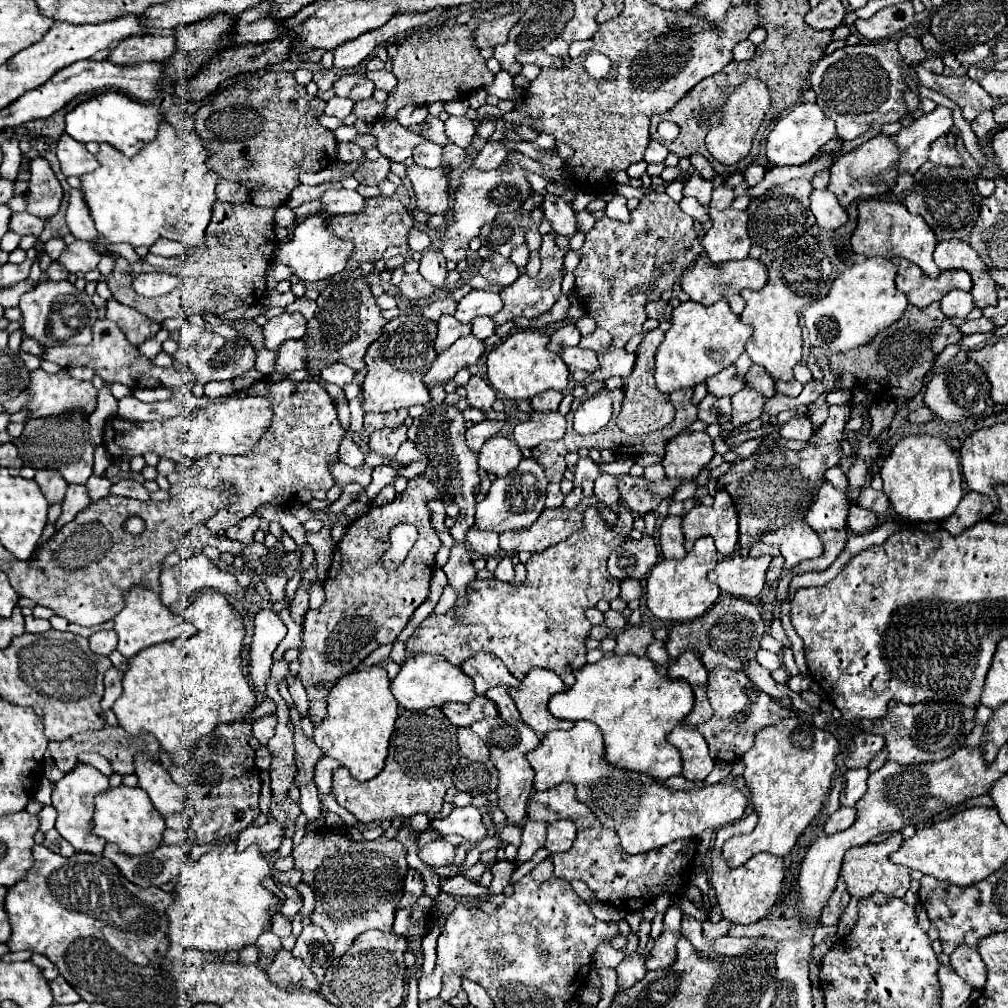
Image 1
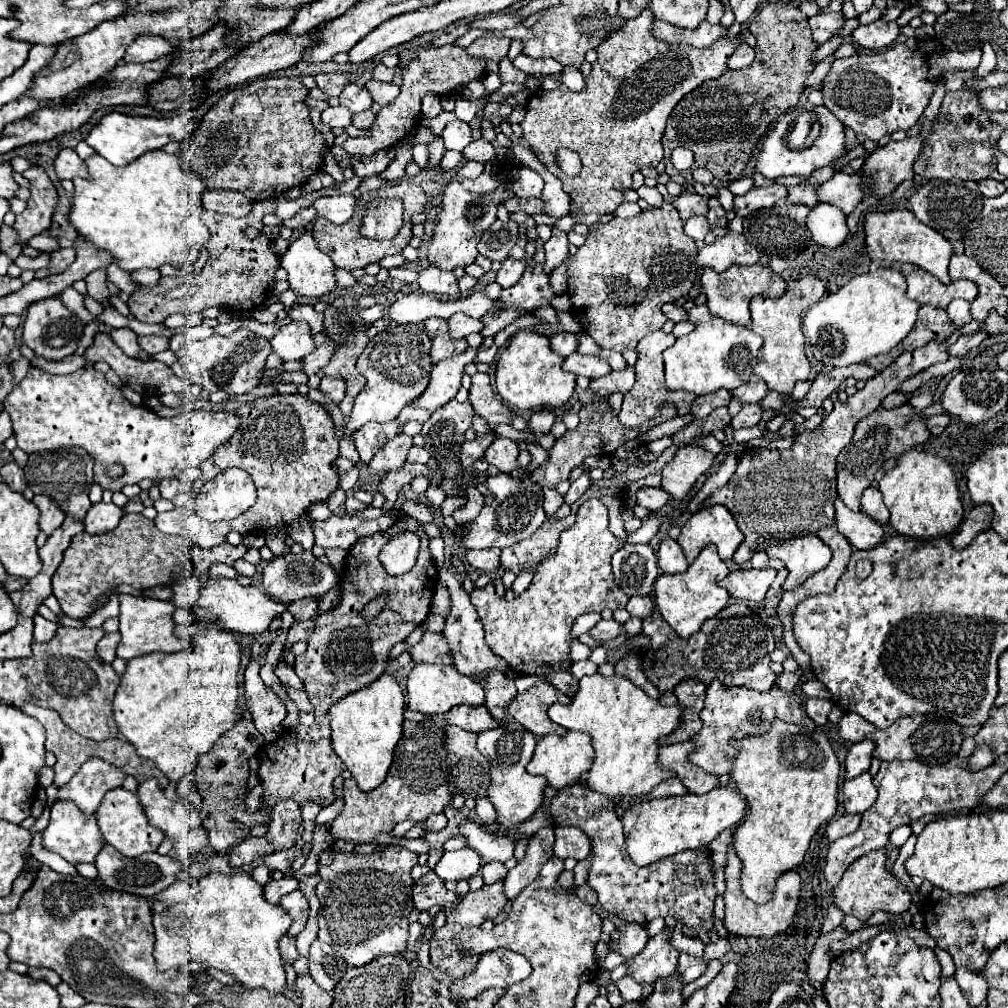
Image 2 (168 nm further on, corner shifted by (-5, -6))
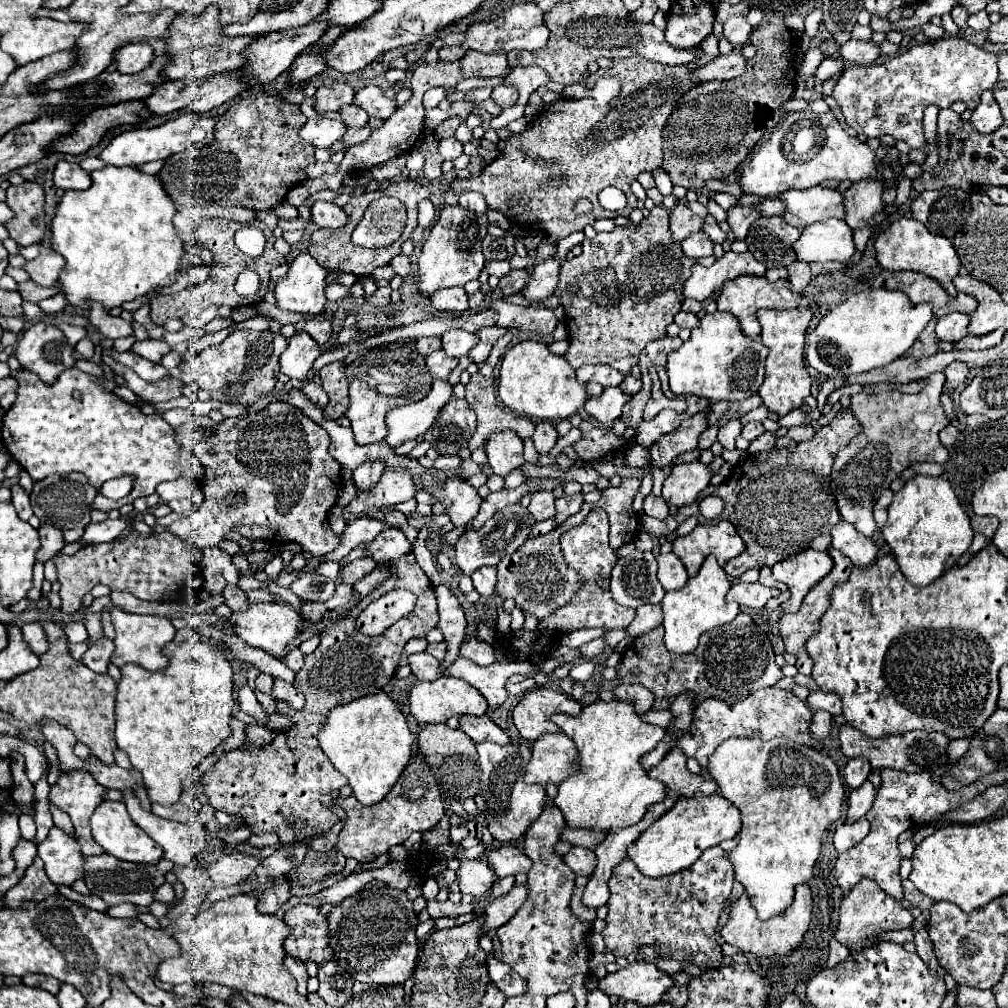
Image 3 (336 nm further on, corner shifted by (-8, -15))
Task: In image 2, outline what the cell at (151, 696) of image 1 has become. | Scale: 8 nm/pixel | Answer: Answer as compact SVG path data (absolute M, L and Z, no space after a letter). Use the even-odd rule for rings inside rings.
M199 620L187 626L179 636L187 638L193 648L185 652L151 652L147 656L137 656L129 660L125 674L121 676L121 684L115 692L113 714L119 726L119 732L135 746L137 754L155 762L155 766L171 780L179 782L185 774L195 770L197 758L213 748L213 744L233 728L239 720L239 662L241 662L241 646L235 636L223 628L217 628L217 622Z

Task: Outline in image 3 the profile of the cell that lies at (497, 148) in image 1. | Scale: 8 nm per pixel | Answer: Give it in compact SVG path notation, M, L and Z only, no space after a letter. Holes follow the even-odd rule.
M466 191L464 195L460 195L458 205L464 207L464 209L474 211L474 213L478 213L478 215L484 215L484 213L488 211L488 207L486 207L486 203L484 203L484 197L476 195L474 191Z

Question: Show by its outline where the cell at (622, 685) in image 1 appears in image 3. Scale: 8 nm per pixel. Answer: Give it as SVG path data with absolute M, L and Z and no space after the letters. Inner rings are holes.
M612 699L608 703L596 701L588 707L584 707L582 715L578 715L578 717L556 713L556 715L552 715L552 721L562 729L562 733L566 733L574 741L574 745L578 749L578 771L576 771L576 775L566 777L558 785L558 795L552 801L564 813L568 827L572 827L572 829L600 829L600 831L628 827L628 825L638 823L650 805L660 803L666 797L664 783L650 779L646 775L646 771L640 767L640 757L644 753L652 751L656 747L656 743L666 735L666 731L662 727L644 723L630 703L624 703L618 699Z

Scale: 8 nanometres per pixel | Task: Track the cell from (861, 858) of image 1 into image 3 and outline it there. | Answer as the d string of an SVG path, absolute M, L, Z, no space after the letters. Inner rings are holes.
M862 879L842 901L840 905L840 923L834 933L834 937L848 947L852 953L858 953L864 949L866 939L874 939L874 935L884 933L884 931L896 931L896 929L906 929L910 927L914 917L910 915L908 909L902 907L900 901L890 899L884 891L878 889L876 883Z

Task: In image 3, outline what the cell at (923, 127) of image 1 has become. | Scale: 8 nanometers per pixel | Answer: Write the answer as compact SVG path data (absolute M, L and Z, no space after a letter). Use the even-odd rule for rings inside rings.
M860 181L852 183L844 191L844 221L850 229L868 227L868 221L884 211L882 205L884 187L880 181Z

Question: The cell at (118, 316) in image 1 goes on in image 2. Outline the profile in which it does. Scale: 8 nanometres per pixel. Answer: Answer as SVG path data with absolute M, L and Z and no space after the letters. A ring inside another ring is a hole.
M115 328L109 334L113 338L113 342L131 358L139 358L139 360L149 360L149 356L141 350L139 342L137 342L137 334L131 328Z

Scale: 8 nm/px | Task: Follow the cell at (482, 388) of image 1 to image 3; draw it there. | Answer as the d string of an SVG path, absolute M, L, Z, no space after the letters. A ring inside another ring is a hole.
M480 373L472 375L470 383L466 385L466 401L478 415L478 429L476 433L468 439L468 449L474 451L484 445L484 439L492 435L492 431L502 431L502 429L512 429L520 439L532 437L536 423L528 417L520 417L508 407L504 407L496 395L494 389L494 379L488 379Z

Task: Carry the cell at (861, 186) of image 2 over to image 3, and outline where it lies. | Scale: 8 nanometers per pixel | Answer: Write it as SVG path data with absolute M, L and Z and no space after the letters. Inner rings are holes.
M820 185L810 189L788 189L780 195L780 201L784 203L782 219L798 229L828 217L844 217L842 193L838 189L824 189Z

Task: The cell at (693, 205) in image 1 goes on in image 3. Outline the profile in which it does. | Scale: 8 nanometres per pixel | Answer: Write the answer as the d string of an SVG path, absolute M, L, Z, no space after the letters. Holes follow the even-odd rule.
M702 231L692 233L680 245L682 245L684 255L690 257L690 259L702 259L702 257L710 257L712 255L712 241Z

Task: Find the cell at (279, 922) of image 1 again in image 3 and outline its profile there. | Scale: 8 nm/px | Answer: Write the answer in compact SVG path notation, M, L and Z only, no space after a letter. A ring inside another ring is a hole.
M286 957L284 959L284 967L292 973L292 977L298 981L298 993L300 995L308 995L306 991L306 983L308 983L308 973L306 973L306 965L300 963L298 959L292 959L292 957Z

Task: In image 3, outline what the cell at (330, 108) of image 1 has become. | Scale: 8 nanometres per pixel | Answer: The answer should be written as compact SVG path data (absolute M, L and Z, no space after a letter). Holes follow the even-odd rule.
M316 117L316 119L308 119L298 129L298 135L312 147L332 147L338 139L342 139L344 131L346 127L340 119Z

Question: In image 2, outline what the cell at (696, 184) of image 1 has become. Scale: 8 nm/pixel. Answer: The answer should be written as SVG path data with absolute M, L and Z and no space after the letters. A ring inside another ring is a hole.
M685 192L685 194L681 194L681 196L677 196L675 200L673 200L673 206L679 210L679 214L681 214L681 220L685 222L689 216L693 216L693 214L707 214L707 210L709 210L709 206L707 206L707 202L709 202L709 196L699 196L699 194L689 194L689 192Z

